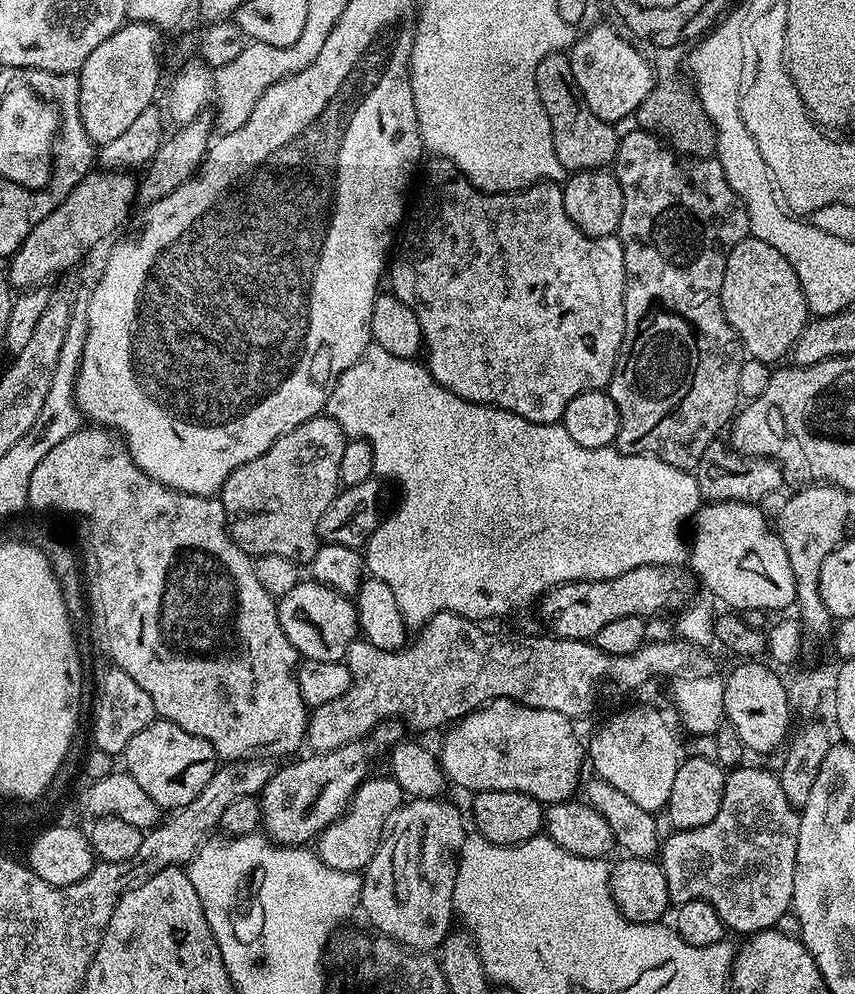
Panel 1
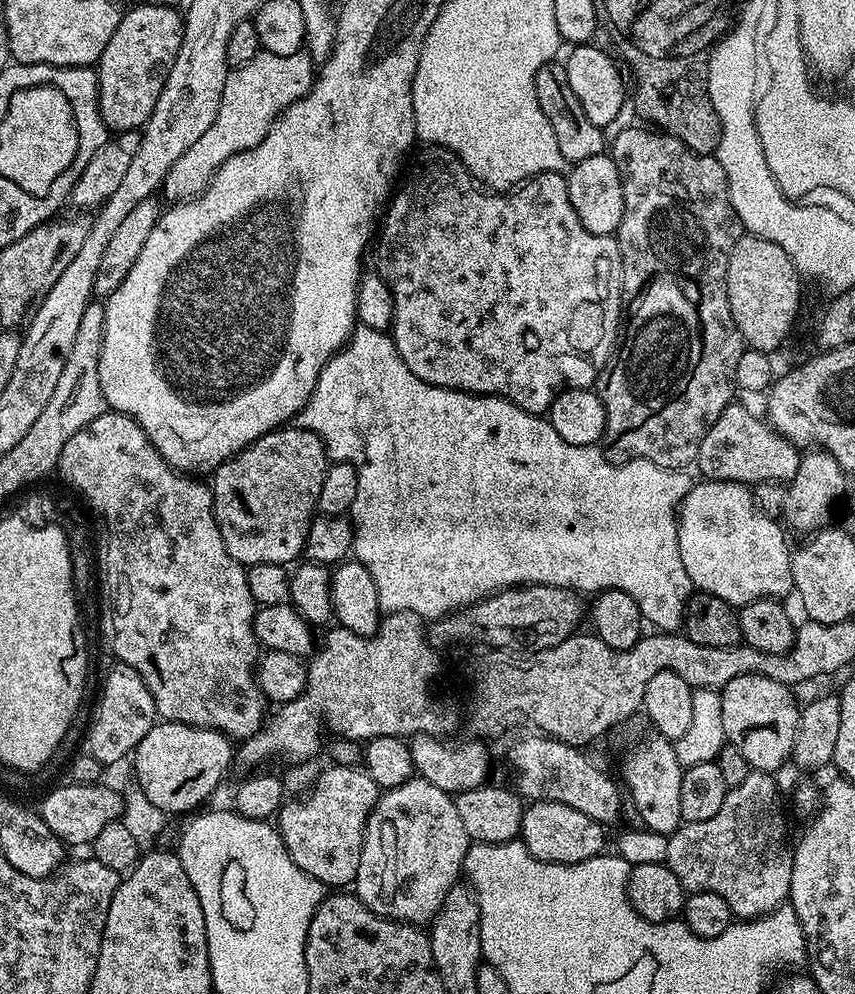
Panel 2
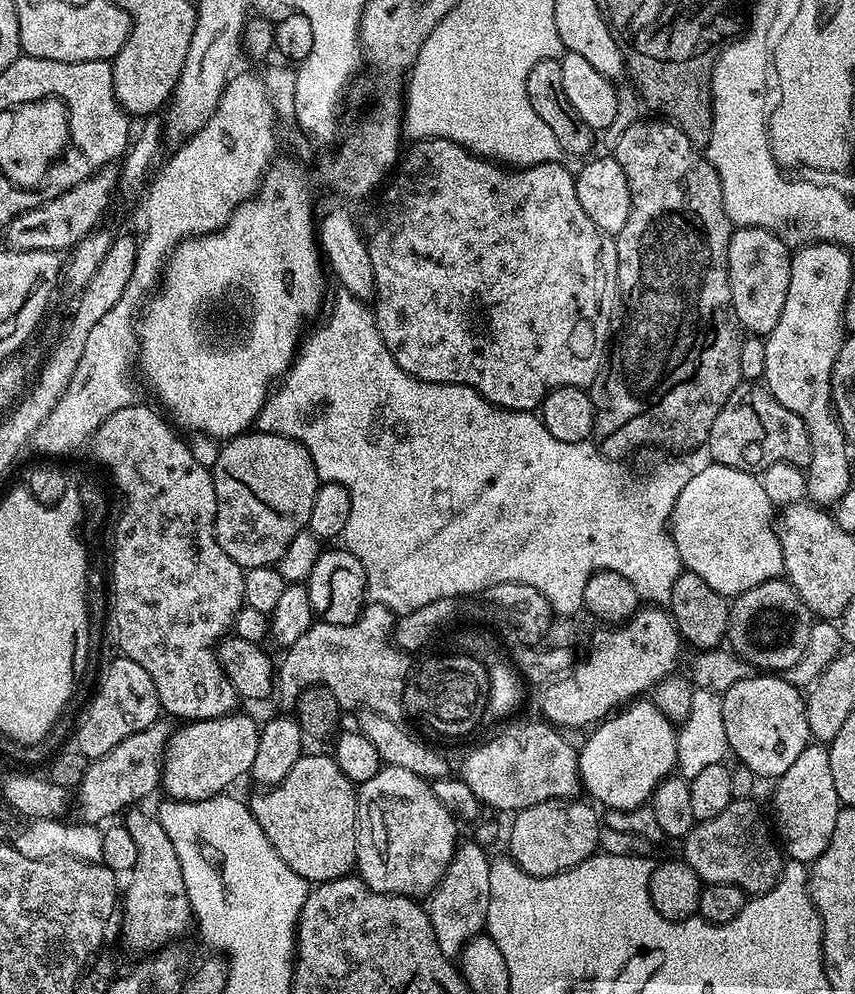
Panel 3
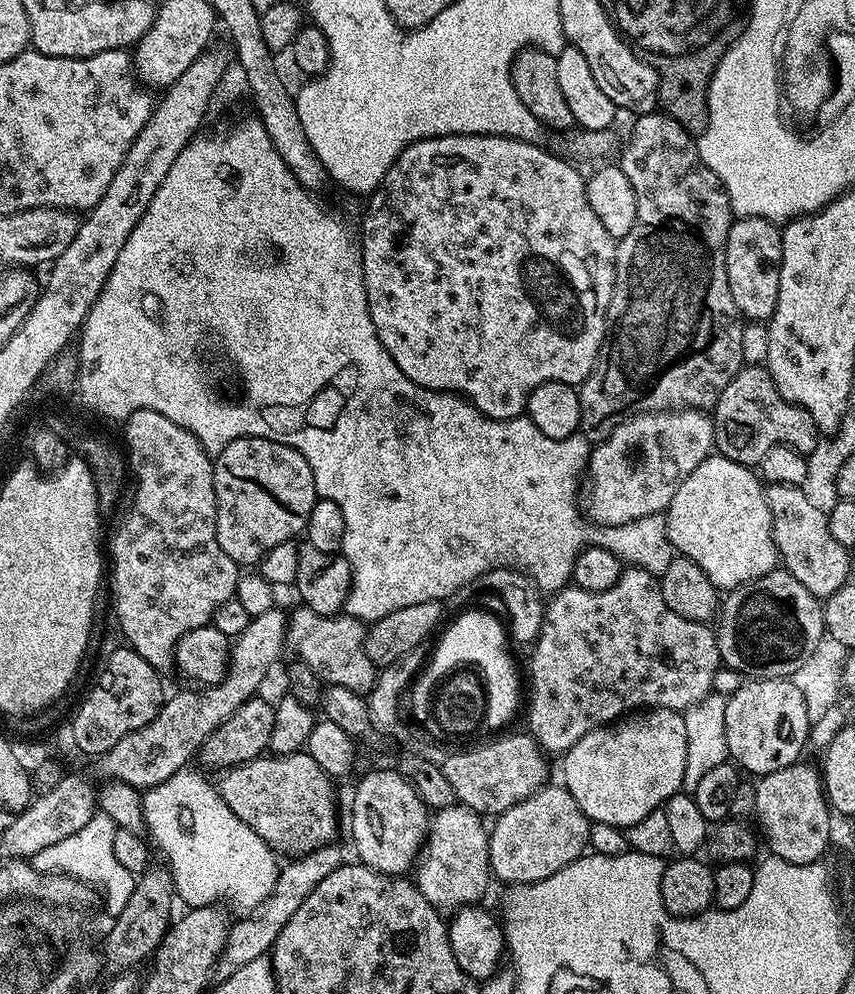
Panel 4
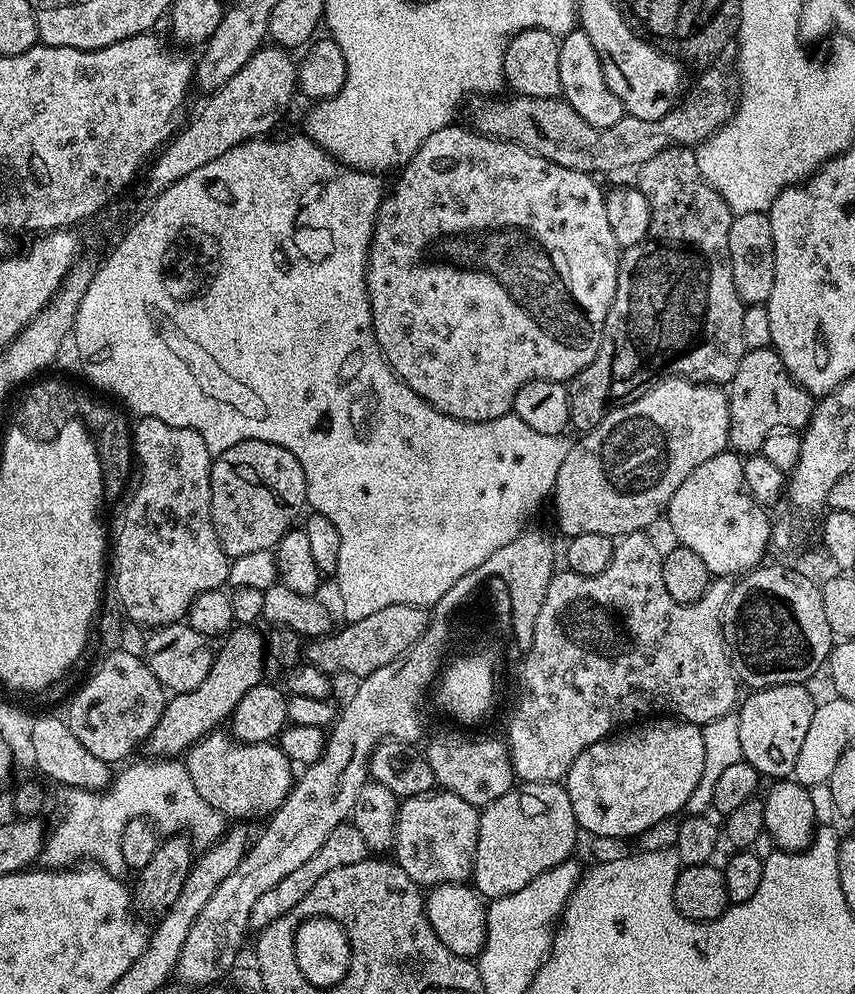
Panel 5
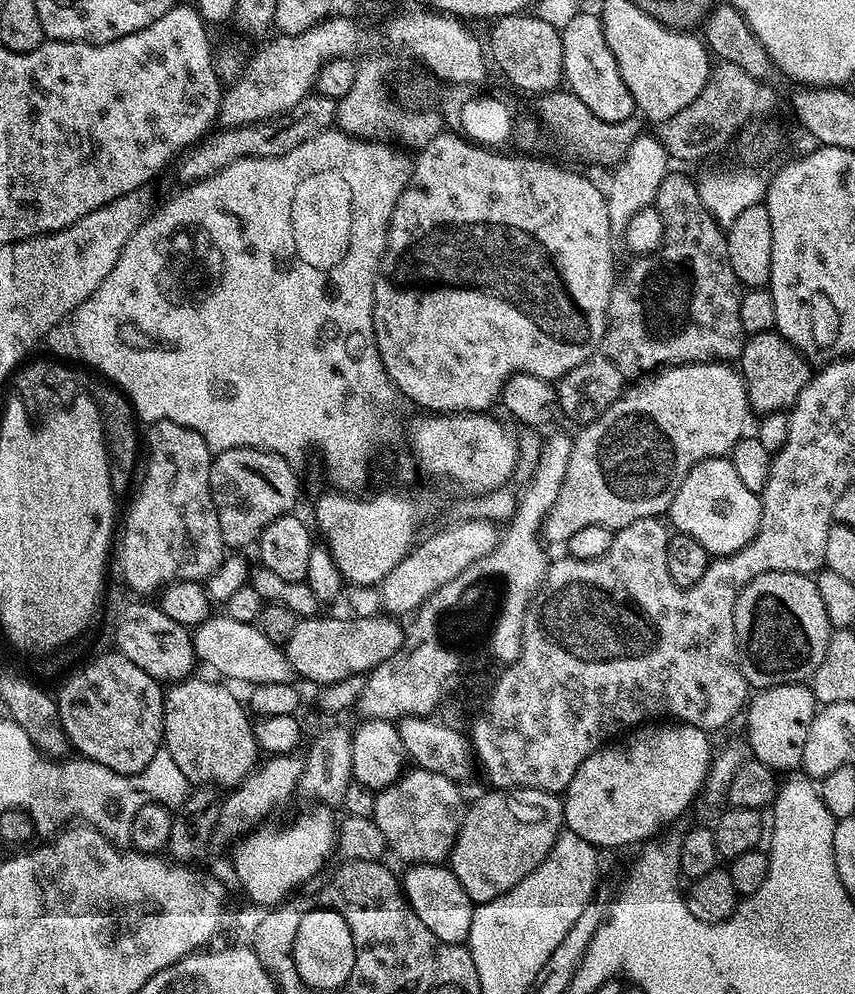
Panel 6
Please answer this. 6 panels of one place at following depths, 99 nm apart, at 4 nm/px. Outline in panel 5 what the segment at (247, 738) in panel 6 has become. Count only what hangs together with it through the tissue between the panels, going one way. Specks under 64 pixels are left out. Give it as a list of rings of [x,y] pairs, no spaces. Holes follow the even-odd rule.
[[[213,730],[207,736],[200,737],[183,757],[184,769],[190,774],[190,782],[194,782],[194,790],[198,790],[200,797],[211,808],[218,810],[226,818],[236,822],[248,822],[251,816],[267,818],[282,806],[287,798],[288,791],[294,783],[294,765],[286,758],[286,754],[280,749],[279,743],[269,742],[266,744],[241,744],[232,739],[231,735],[224,730]]]

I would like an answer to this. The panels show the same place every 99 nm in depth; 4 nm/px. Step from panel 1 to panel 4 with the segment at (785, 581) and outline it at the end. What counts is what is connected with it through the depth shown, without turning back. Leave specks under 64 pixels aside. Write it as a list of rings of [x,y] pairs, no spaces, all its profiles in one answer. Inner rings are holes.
[[[713,454],[688,474],[668,504],[666,527],[673,549],[698,562],[718,590],[741,588],[777,567],[778,553],[764,490],[761,477],[749,465]]]

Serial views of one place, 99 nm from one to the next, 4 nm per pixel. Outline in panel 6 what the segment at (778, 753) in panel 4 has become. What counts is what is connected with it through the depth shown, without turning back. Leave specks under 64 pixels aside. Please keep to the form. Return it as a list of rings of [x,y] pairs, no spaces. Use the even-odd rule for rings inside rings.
[[[801,682],[798,684],[779,684],[778,686],[774,686],[773,688],[759,689],[759,691],[757,691],[755,695],[751,697],[750,703],[746,708],[746,716],[748,712],[748,744],[750,747],[752,747],[751,755],[758,762],[762,762],[763,764],[765,764],[765,766],[775,770],[780,774],[788,774],[793,770],[799,769],[803,762],[803,747],[806,743],[806,736],[808,734],[808,731],[810,730],[811,720],[816,716],[817,709],[818,705],[816,703],[816,695],[812,692],[811,687],[809,687],[807,683]]]

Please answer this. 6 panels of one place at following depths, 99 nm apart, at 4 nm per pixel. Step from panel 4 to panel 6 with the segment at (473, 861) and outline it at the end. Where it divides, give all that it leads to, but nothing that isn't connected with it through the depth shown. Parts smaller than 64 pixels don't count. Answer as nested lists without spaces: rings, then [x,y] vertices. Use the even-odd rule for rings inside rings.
[[[416,766],[405,771],[394,786],[375,793],[376,804],[370,815],[376,821],[378,830],[382,830],[387,851],[405,860],[408,866],[443,865],[451,857],[452,847],[464,821],[466,799],[460,788],[457,781]]]

